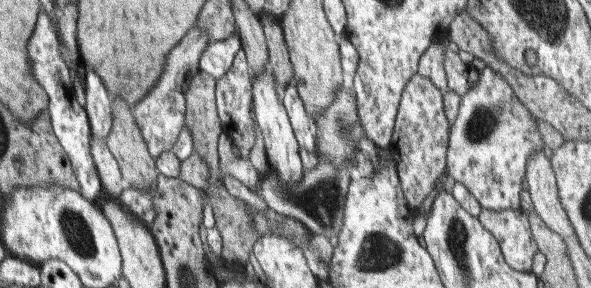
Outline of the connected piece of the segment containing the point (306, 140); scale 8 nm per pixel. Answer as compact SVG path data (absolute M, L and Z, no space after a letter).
M289 83L283 89L282 96L282 102L286 107L298 145L307 151L317 152L313 125L305 111L302 99L299 97L298 89Z

